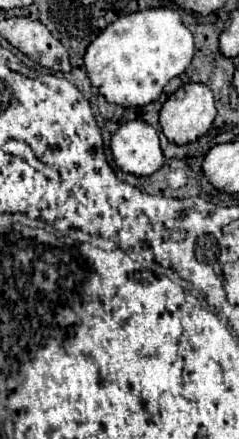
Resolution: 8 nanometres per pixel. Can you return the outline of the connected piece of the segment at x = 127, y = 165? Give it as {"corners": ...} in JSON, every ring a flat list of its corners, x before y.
{"corners":[[141,120,127,122,113,134,111,152,115,164,135,176,151,176,165,162,157,130]]}

